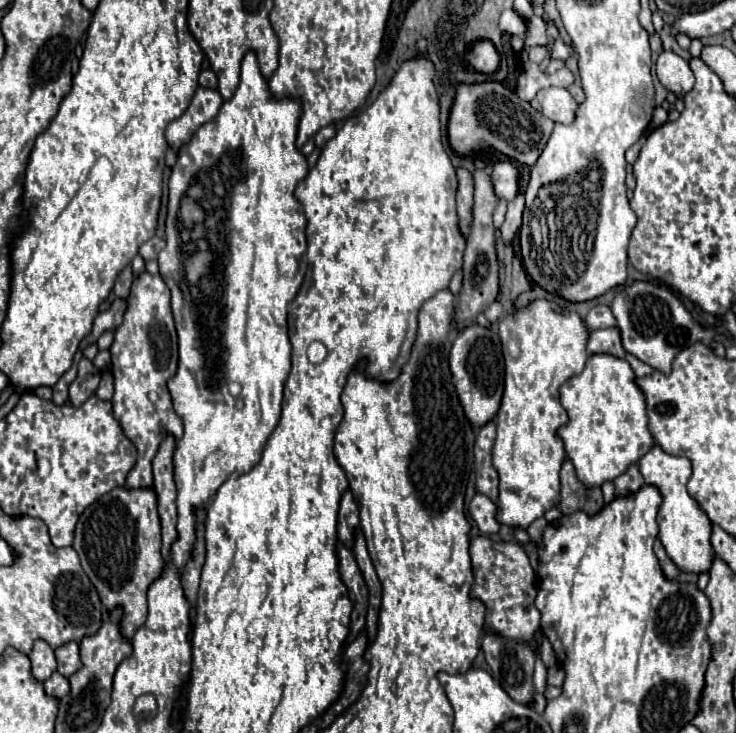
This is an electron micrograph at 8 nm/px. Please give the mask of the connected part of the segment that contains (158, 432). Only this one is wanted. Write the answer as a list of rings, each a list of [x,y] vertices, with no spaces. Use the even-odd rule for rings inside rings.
[[[147,271],[139,273],[133,279],[127,303],[125,319],[115,329],[115,341],[111,345],[111,373],[115,377],[113,411],[127,439],[131,439],[139,451],[137,465],[127,475],[125,487],[149,487],[153,485],[151,461],[161,439],[167,433],[177,439],[181,437],[181,419],[175,415],[171,395],[167,391],[167,379],[177,369],[177,333],[171,315],[171,293],[161,275],[151,275]]]

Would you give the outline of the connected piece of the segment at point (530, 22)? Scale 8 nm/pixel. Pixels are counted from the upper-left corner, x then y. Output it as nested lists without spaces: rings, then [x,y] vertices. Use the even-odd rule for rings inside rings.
[[[531,15],[527,19],[527,37],[525,37],[525,45],[527,47],[539,47],[539,45],[547,45],[547,33],[545,33],[545,21],[543,17]]]

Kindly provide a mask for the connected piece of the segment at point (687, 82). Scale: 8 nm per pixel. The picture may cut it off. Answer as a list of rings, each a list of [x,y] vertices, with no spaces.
[[[663,51],[657,59],[657,77],[671,93],[687,93],[693,89],[695,75],[689,61],[673,51]]]

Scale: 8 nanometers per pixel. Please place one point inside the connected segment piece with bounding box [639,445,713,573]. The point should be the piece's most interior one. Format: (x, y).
(684, 529)

